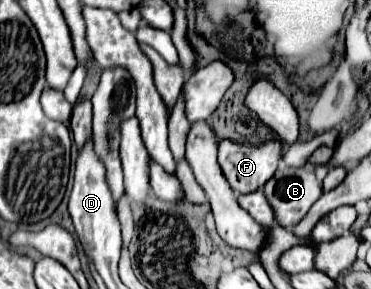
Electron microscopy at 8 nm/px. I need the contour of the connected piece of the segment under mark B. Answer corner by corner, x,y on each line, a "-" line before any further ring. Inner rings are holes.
286,169
278,171
264,185
264,197
274,209
274,221
280,227
298,225
310,207
320,199
322,183
308,169

